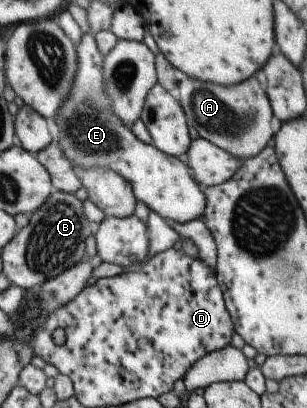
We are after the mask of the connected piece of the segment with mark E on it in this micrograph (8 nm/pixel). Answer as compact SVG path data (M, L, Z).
M86 32L77 43L78 69L74 76L73 86L69 96L65 99L62 107L55 117L56 141L64 150L64 155L71 159L75 167L90 170L94 168L108 168L118 172L127 179L133 187L138 201L144 203L152 212L156 212L164 219L171 222L188 223L191 220L202 219L207 206L207 195L197 179L190 171L190 167L184 158L168 155L160 151L156 146L140 141L130 126L113 110L112 98L105 90L105 57L99 48L96 36Z

